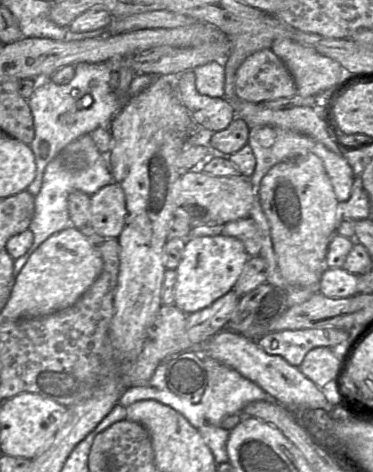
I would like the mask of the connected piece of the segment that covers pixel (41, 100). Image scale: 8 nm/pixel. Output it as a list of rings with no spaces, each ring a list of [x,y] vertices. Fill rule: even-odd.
[[[113,61],[101,63],[81,62],[75,65],[73,79],[65,85],[58,85],[50,78],[37,79],[38,85],[28,104],[31,109],[34,124],[34,139],[30,147],[35,156],[36,176],[27,187],[27,191],[36,197],[43,183],[43,176],[47,165],[58,156],[62,150],[71,142],[84,134],[90,134],[98,127],[109,127],[113,118],[121,109],[121,100],[117,94],[110,89]],[[65,112],[75,113],[74,124],[63,124],[60,116]],[[45,141],[49,144],[47,156],[40,153],[40,143]]]

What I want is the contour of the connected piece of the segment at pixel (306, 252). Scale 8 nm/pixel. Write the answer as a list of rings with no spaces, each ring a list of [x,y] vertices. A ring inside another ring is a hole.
[[[309,153],[274,165],[261,181],[259,199],[270,223],[281,275],[295,286],[319,284],[328,268],[329,243],[341,222],[340,202],[322,160]]]

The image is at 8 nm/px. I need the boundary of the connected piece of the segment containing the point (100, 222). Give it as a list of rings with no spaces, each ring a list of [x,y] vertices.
[[[113,183],[91,196],[89,226],[97,234],[118,238],[126,217],[126,198],[121,186]]]

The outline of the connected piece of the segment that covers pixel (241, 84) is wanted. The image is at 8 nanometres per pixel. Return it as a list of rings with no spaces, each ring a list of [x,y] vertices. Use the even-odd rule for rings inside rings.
[[[269,48],[248,56],[236,71],[236,97],[261,103],[295,95],[296,84],[282,60]]]

